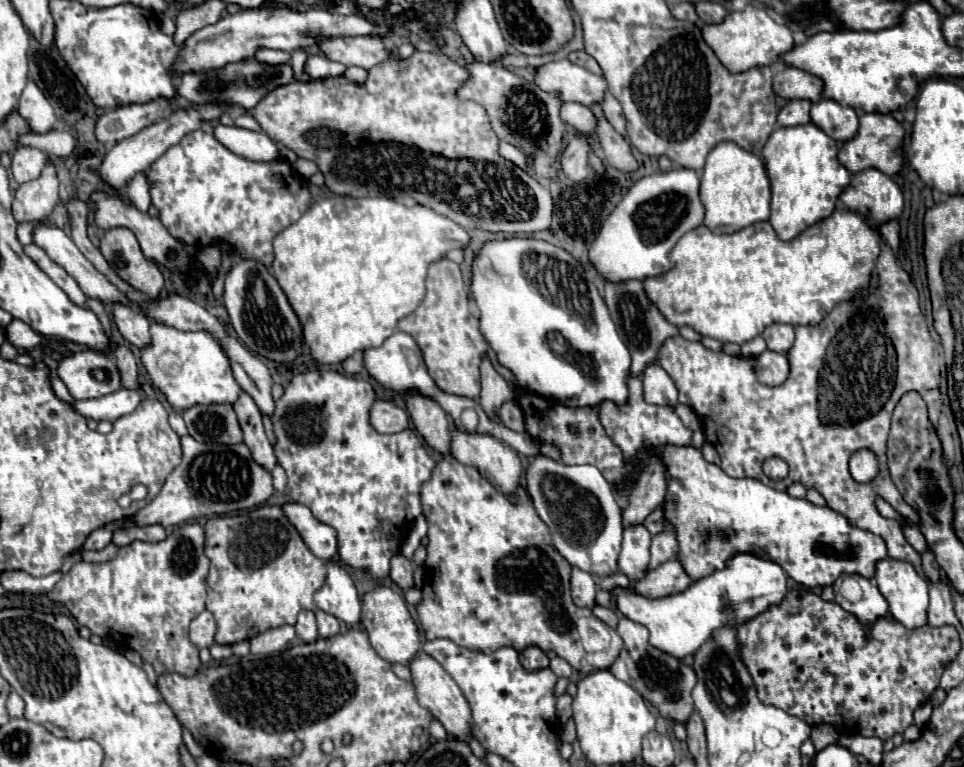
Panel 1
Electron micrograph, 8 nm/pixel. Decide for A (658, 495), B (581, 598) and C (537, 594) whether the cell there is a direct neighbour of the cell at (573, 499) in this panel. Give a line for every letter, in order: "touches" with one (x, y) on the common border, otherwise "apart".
A: touches (622, 516)
B: touches (587, 572)
C: touches (548, 529)

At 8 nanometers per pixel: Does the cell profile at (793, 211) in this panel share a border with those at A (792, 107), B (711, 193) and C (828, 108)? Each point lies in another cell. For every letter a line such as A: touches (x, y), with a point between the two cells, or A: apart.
A: touches (793, 125)
B: touches (769, 184)
C: touches (825, 132)

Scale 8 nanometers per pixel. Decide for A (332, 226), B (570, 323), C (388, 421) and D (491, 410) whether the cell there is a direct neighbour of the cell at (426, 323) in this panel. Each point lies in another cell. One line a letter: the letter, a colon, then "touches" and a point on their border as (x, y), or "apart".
A: touches (424, 292)
B: touches (481, 331)
C: apart
D: touches (480, 376)

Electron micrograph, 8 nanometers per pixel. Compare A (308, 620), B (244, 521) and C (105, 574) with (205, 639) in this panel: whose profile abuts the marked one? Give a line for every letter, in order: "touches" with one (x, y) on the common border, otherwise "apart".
A: apart
B: touches (215, 623)
C: touches (188, 631)

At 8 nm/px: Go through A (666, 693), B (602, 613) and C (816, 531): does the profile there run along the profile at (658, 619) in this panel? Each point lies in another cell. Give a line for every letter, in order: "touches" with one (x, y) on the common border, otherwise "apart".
A: touches (648, 637)
B: touches (616, 610)
C: touches (747, 552)

